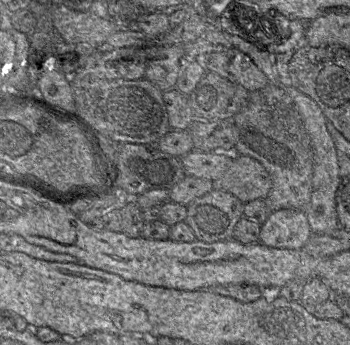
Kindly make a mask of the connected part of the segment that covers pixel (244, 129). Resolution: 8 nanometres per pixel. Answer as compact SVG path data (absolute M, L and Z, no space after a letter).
M269 82L264 88L250 92L247 105L240 107L232 121L237 129L234 155L246 155L256 159L270 175L272 188L265 198L269 208L272 211L295 209L306 214L312 191L313 148L310 136L292 98L279 84Z

